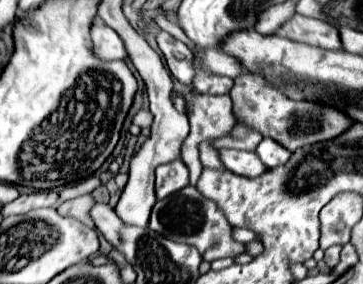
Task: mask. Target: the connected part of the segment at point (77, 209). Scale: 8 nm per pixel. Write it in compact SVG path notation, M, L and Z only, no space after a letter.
M81 195L81 197L75 197L75 199L65 201L59 207L59 213L65 215L65 217L75 217L77 221L85 223L87 227L93 227L93 221L89 217L89 209L93 207L93 203L95 203L95 199L91 195Z

